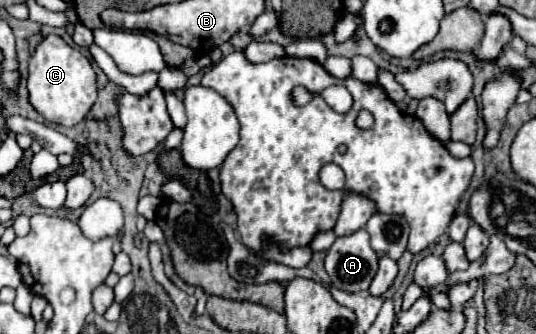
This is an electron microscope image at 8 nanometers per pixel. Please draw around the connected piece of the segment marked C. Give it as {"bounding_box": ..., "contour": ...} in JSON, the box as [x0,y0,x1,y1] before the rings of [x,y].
{"bounding_box":[27,34,97,126],"contour":[[[49,34],[37,44],[29,60],[27,88],[31,104],[47,120],[63,126],[75,126],[77,122],[81,122],[89,114],[97,98],[97,82],[91,62],[79,50],[63,42],[63,38],[59,38],[57,34]]]}

